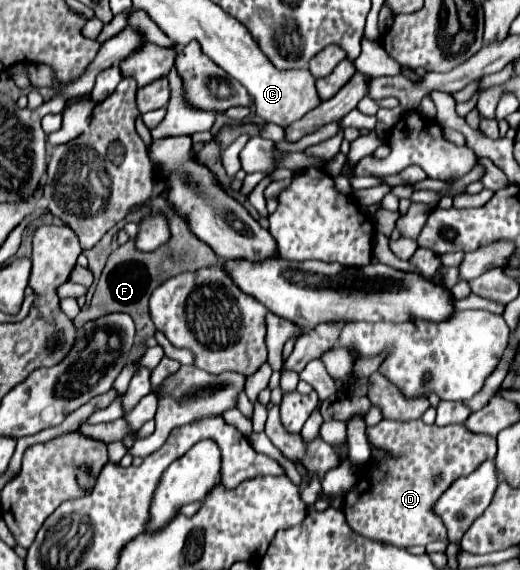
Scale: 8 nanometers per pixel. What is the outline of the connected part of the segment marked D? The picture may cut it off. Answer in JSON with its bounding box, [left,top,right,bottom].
[344,420,496,548]

